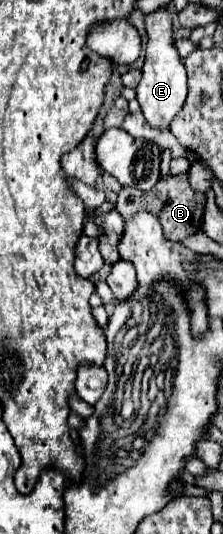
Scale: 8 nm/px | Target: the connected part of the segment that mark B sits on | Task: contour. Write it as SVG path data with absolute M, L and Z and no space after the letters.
M186 173L172 177L168 175L166 179L160 179L152 191L138 191L136 187L124 187L118 195L116 201L116 211L128 221L132 219L138 211L148 211L158 217L160 225L164 227L164 235L170 241L184 241L186 237L194 235L202 227L202 213L204 213L204 195L194 195L186 183Z

